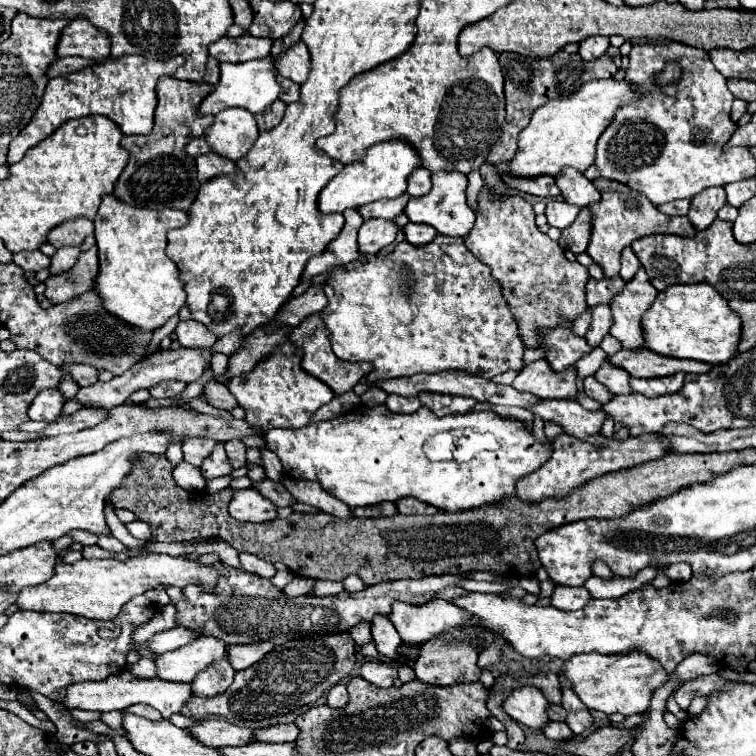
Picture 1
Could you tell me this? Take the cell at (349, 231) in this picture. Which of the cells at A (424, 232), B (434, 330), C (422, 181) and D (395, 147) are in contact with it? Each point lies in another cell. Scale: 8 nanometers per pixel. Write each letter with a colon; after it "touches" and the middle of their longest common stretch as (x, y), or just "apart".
A: apart
B: touches (334, 266)
C: apart
D: touches (350, 207)

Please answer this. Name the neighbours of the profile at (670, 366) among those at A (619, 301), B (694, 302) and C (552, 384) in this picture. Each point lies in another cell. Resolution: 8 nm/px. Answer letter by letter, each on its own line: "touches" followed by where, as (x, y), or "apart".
A: touches (632, 348)
B: touches (677, 357)
C: apart

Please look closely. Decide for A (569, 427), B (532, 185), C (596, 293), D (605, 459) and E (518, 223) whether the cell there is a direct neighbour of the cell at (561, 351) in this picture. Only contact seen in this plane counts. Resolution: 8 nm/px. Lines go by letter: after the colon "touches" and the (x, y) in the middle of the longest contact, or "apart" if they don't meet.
A: apart
B: apart
C: apart
D: apart
E: touches (551, 328)

